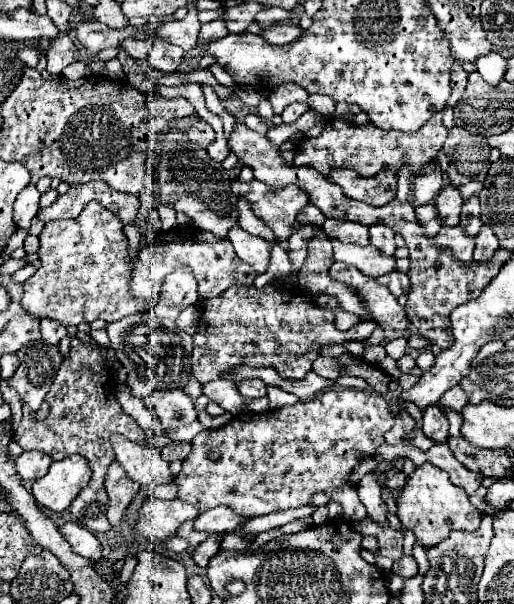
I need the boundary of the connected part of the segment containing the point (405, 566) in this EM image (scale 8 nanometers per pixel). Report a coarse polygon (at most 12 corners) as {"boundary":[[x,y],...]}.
{"boundary":[[402,556],[392,564],[392,572],[402,578],[416,576],[412,556]]}

